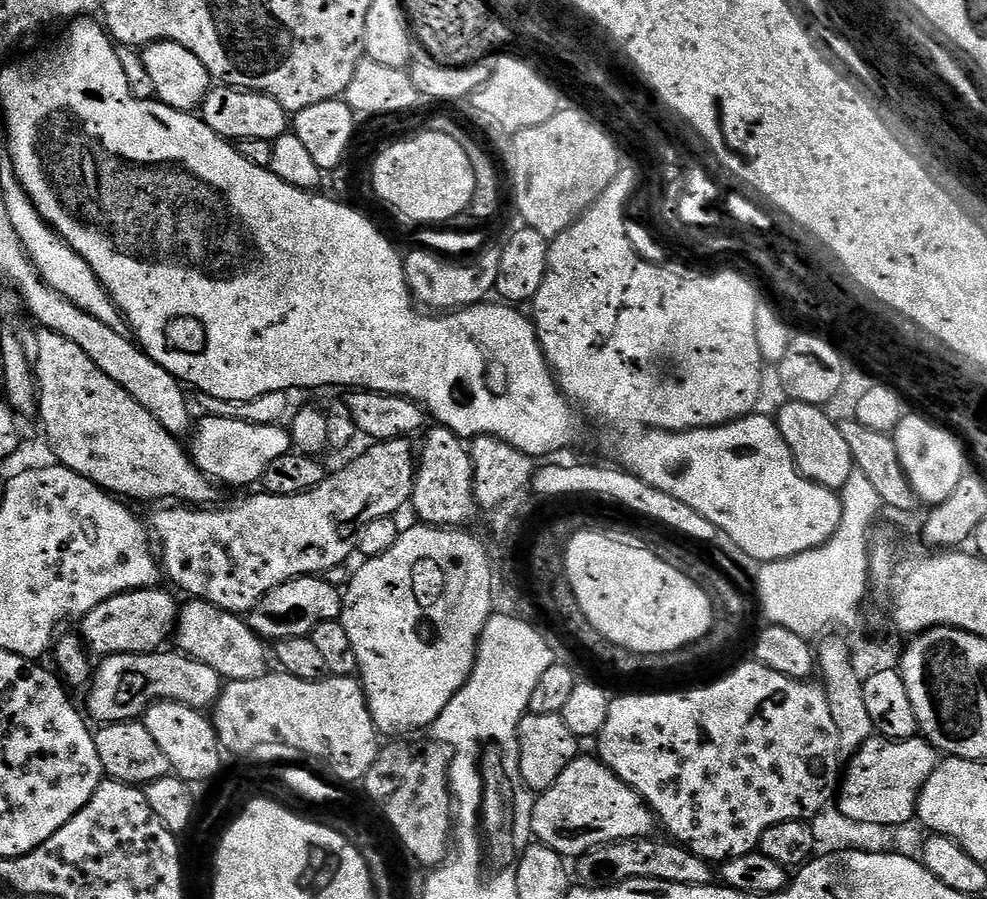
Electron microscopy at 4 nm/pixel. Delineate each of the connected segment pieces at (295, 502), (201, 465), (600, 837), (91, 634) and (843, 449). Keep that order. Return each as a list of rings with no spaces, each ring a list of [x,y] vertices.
[[[382,440],[373,444],[360,458],[356,458],[354,462],[350,462],[345,468],[336,471],[329,471],[325,475],[323,482],[318,486],[309,488],[306,492],[298,494],[290,494],[289,496],[270,496],[267,494],[259,494],[260,496],[248,496],[245,500],[236,500],[233,504],[228,504],[225,508],[221,506],[160,506],[156,513],[150,519],[150,528],[154,533],[155,539],[158,541],[158,556],[162,561],[162,572],[165,577],[168,576],[181,588],[184,592],[189,592],[189,597],[205,600],[208,604],[218,606],[227,612],[235,612],[237,614],[247,614],[258,606],[258,602],[262,598],[266,598],[266,594],[270,594],[270,590],[274,590],[278,586],[282,586],[286,582],[296,580],[300,576],[314,576],[317,574],[328,574],[331,568],[336,568],[339,564],[344,564],[351,558],[352,552],[357,551],[357,536],[361,528],[365,528],[370,522],[374,522],[378,518],[386,518],[387,516],[395,517],[399,508],[407,509],[409,507],[412,491],[414,490],[414,482],[416,481],[417,457],[414,455],[413,441],[407,440]]]
[[[205,416],[201,424],[199,421],[195,425],[191,435],[190,455],[196,468],[217,485],[244,488],[255,480],[256,483],[263,481],[266,466],[293,451],[292,433],[283,423],[255,424],[236,416]]]
[[[595,755],[577,756],[574,762],[570,762],[570,766],[566,766],[566,770],[562,770],[562,775],[558,777],[558,782],[554,782],[554,786],[535,797],[532,806],[533,837],[565,858],[579,858],[604,844],[616,844],[620,840],[642,840],[651,837],[655,833],[652,831],[657,831],[657,828],[658,821],[651,806]]]
[[[163,587],[139,588],[133,592],[123,592],[114,598],[106,598],[94,610],[90,610],[79,621],[78,635],[84,642],[85,649],[93,657],[103,658],[106,656],[117,656],[118,654],[147,654],[163,649],[164,644],[169,643],[170,635],[176,627],[178,619],[178,603],[168,592],[163,592]]]
[[[788,400],[781,406],[780,416],[778,415],[780,433],[786,446],[790,446],[792,457],[802,476],[824,488],[841,490],[854,477],[852,455],[846,438],[842,438],[839,423],[835,419],[832,421],[824,412],[827,411],[819,404]]]

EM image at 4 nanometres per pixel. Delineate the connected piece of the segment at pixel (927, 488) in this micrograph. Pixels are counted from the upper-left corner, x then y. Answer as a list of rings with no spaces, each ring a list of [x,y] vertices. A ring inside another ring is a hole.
[[[905,414],[894,430],[894,439],[898,458],[902,462],[902,470],[914,494],[925,505],[935,506],[946,502],[946,498],[954,494],[958,482],[962,482],[966,474],[966,468],[964,468],[966,448],[957,433],[933,422],[927,415],[919,415]]]

